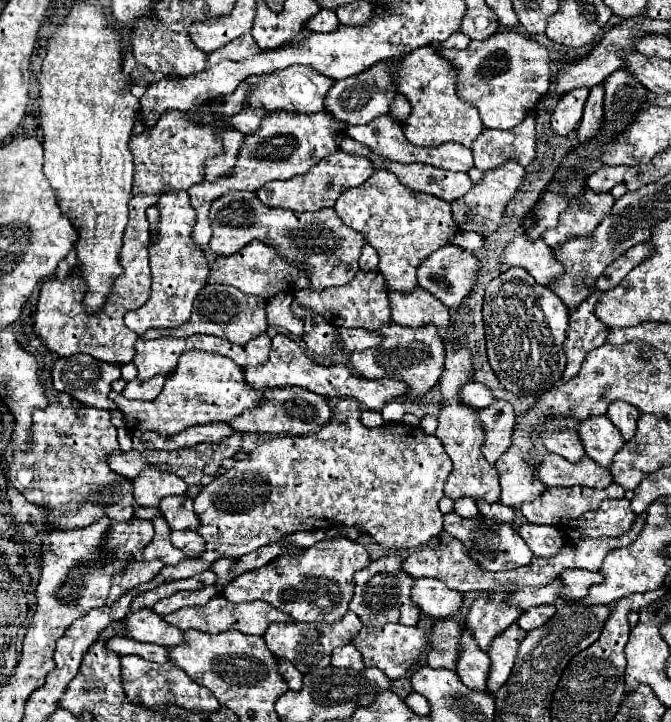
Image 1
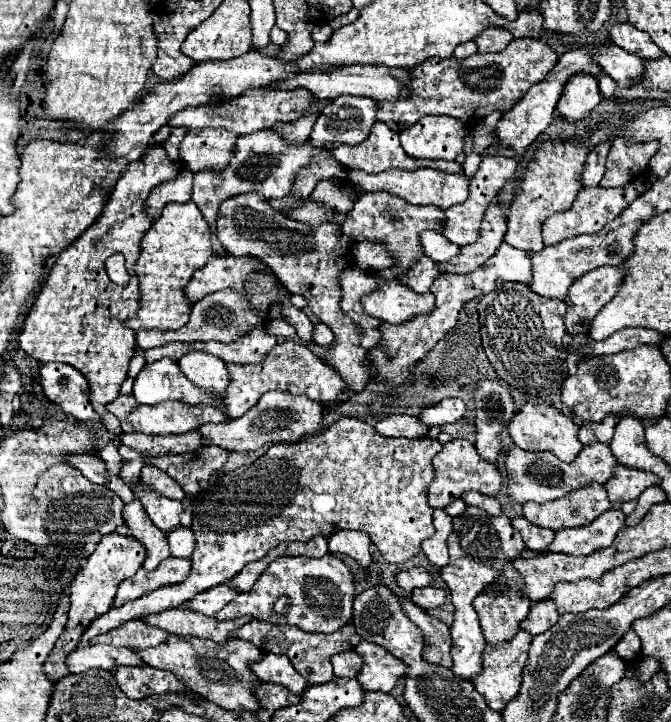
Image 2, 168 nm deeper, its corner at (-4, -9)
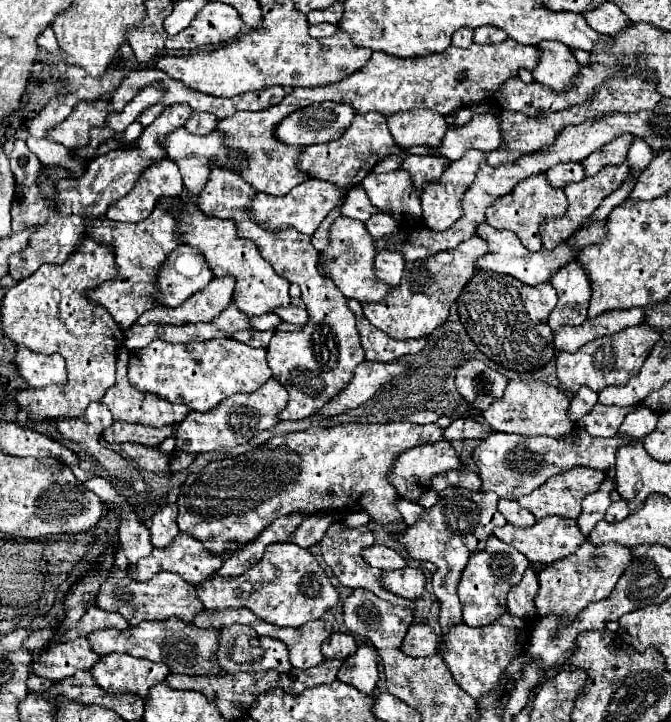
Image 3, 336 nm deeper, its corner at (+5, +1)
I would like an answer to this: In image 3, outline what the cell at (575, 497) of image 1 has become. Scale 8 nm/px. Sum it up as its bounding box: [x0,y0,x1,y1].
[519,468,605,518]

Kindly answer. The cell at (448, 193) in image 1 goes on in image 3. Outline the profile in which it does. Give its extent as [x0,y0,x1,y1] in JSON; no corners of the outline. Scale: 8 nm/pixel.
[399,154,451,194]

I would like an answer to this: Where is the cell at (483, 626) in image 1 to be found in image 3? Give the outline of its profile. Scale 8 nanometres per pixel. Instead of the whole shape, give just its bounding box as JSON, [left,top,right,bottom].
[459,536,527,626]

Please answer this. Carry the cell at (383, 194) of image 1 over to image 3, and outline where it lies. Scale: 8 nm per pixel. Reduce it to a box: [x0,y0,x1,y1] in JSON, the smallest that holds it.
[341,186,381,222]

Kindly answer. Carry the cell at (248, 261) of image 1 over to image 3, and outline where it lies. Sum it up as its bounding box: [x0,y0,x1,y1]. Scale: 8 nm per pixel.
[159,244,215,308]

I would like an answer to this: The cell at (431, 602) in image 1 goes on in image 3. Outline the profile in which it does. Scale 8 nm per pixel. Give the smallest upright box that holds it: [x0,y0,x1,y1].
[383,566,425,600]

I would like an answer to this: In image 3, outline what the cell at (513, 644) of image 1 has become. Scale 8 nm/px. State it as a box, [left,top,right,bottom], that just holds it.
[441,614,525,700]

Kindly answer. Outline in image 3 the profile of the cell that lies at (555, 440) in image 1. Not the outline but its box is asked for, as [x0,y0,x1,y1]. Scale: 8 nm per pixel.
[483,380,573,438]

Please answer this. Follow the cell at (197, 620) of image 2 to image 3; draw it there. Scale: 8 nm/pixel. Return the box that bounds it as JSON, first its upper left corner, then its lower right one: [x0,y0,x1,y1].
[95,568,201,626]

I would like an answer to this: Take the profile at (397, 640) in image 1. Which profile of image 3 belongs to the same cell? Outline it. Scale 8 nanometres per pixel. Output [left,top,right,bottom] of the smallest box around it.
[337,644,379,694]

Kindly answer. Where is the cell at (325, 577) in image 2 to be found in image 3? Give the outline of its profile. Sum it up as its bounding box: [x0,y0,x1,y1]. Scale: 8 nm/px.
[197,542,339,628]

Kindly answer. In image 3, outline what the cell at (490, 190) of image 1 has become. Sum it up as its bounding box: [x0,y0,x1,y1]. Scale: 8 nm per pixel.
[421,150,485,232]

